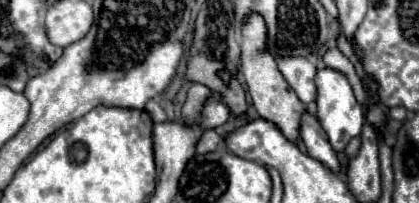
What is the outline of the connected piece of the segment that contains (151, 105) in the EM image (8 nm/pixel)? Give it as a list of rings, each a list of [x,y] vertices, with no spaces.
[[[150,100],[145,107],[145,110],[150,115],[154,123],[166,122],[168,117],[161,106],[154,100]]]

